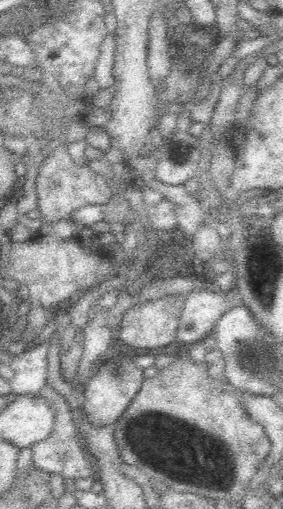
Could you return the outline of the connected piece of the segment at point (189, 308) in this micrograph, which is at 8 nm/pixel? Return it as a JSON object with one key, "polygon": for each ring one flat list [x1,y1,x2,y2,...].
{"polygon":[[210,286,186,295,176,329,176,344,194,344,210,337,222,314,231,308,230,301,230,293,213,292]]}

